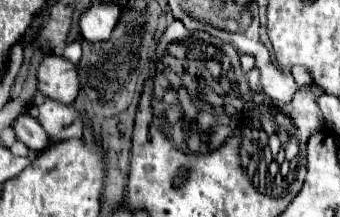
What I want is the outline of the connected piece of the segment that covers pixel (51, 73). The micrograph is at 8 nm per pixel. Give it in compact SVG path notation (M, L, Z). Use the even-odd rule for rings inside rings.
M46 55L38 67L38 91L56 103L70 105L78 95L76 67L58 55Z

